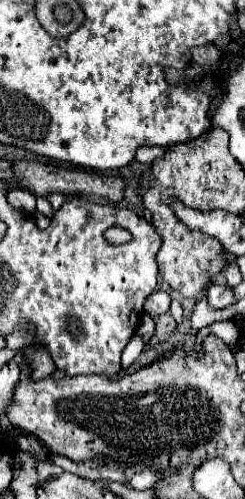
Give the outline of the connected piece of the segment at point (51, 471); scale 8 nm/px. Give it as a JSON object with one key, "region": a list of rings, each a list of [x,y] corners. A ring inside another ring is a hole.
{"region":[[[40,461],[37,464],[37,474],[39,477],[39,483],[44,483],[49,478],[59,477],[63,473],[63,469],[54,463],[48,461]]]}

